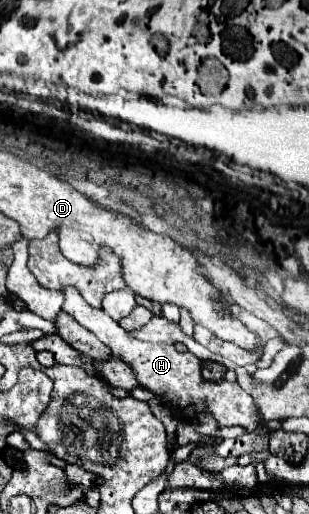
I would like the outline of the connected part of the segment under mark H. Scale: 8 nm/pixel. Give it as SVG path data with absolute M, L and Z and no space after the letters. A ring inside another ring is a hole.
M63 287L61 291L65 295L63 311L67 315L71 315L73 319L77 319L77 323L81 323L81 327L91 331L97 339L101 339L113 351L115 357L125 361L133 369L135 379L141 387L151 389L151 391L163 391L165 393L163 399L171 403L177 417L195 417L197 413L207 411L207 413L215 415L219 427L259 425L259 421L261 421L259 407L253 403L253 397L247 391L243 391L237 383L229 383L225 379L223 381L205 381L201 377L201 359L197 359L189 351L179 353L173 345L141 341L141 339L133 337L131 333L127 333L125 329L121 329L119 323L113 321L103 311L89 307L75 287Z

